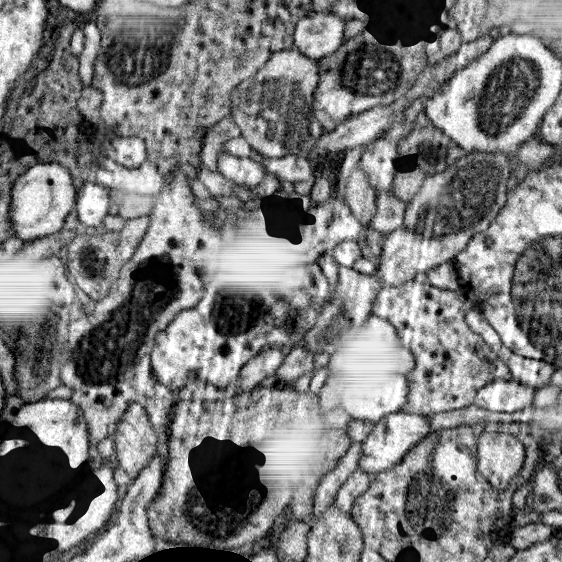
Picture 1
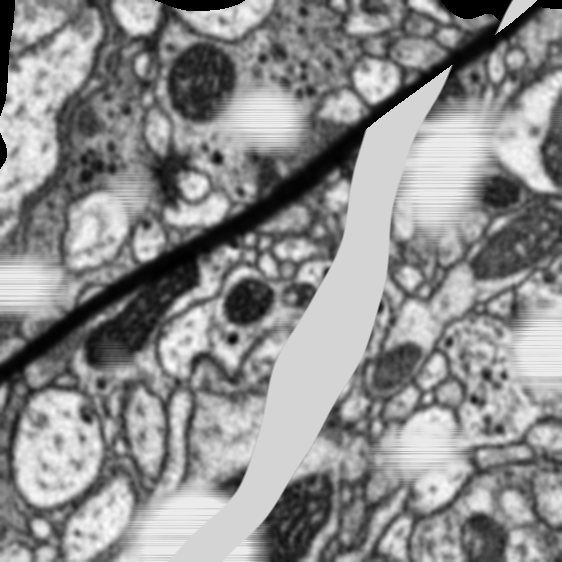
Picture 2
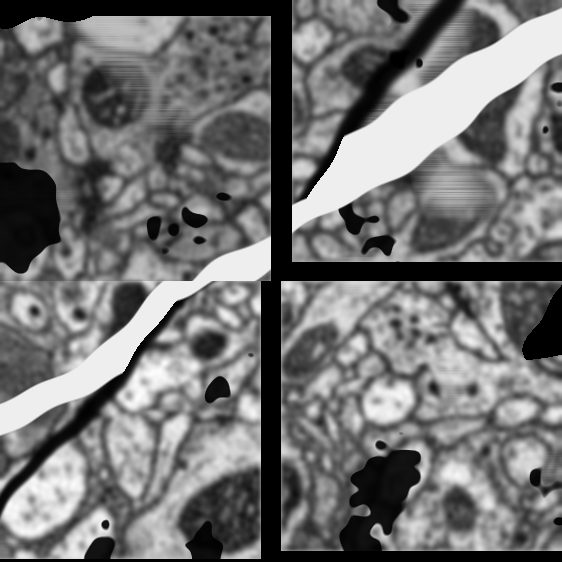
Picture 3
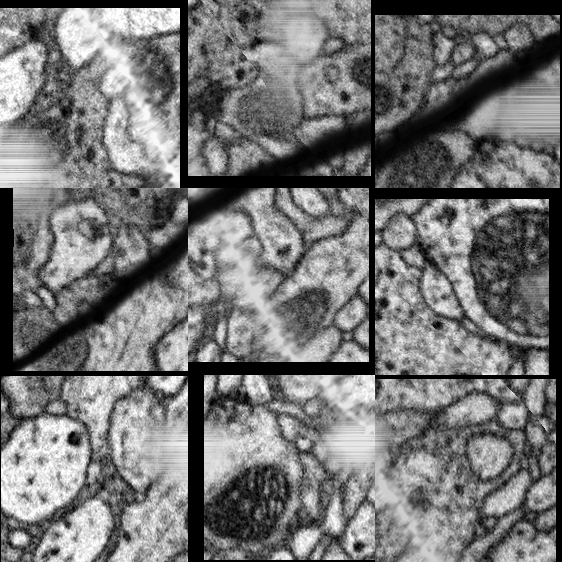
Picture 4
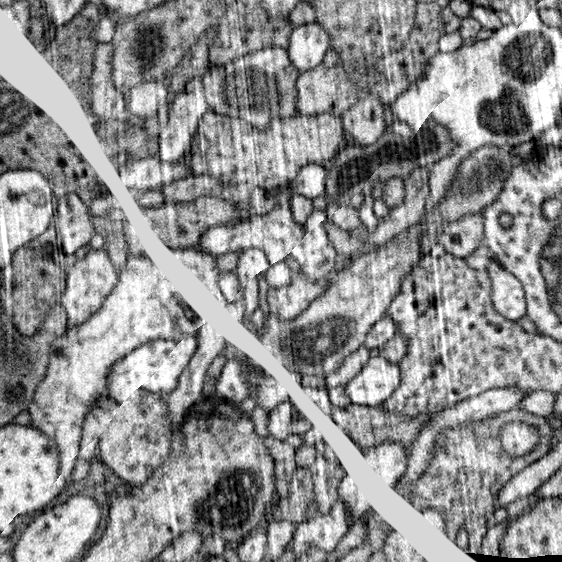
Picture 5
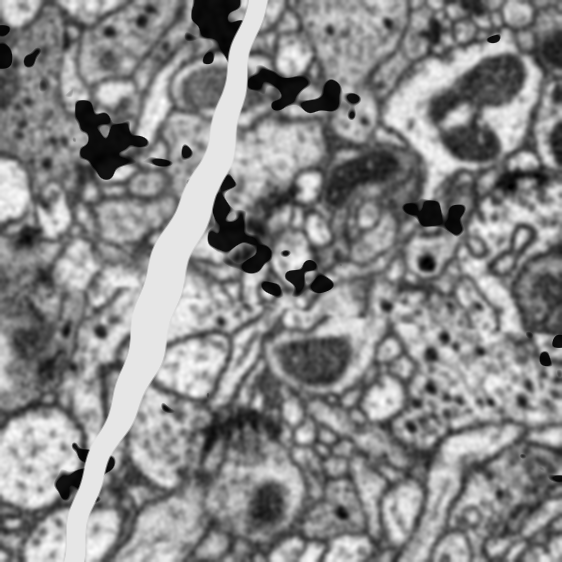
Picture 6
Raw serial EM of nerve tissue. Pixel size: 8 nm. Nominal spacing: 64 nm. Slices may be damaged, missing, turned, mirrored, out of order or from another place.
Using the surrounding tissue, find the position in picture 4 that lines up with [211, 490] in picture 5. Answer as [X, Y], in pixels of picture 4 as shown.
[232, 494]

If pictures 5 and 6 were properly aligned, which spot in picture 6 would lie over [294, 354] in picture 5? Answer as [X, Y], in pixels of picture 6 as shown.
[310, 370]

